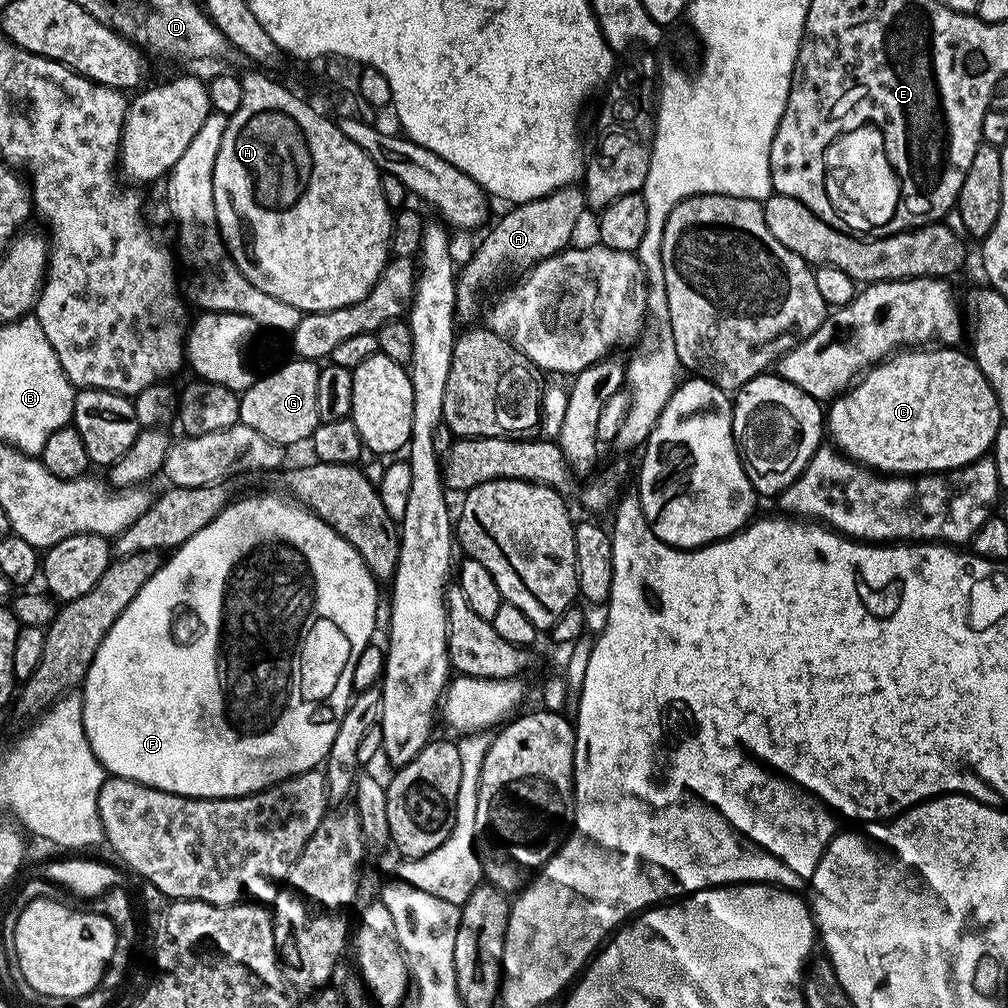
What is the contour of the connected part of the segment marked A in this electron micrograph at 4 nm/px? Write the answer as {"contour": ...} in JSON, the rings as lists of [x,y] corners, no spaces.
{"contour":[[[569,186],[507,210],[509,212],[496,225],[493,223],[483,233],[484,241],[477,246],[476,253],[468,260],[468,265],[459,269],[456,282],[456,314],[461,321],[470,319],[476,312],[476,287],[479,286],[480,280],[486,279],[487,276],[496,276],[507,268],[527,270],[533,264],[556,256],[569,247],[573,243],[572,235],[580,224],[580,215],[586,212],[586,201],[579,187]]]}

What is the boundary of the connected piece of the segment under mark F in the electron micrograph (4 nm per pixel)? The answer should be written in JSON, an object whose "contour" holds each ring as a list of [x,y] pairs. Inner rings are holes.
{"contour":[[[280,496],[233,499],[205,528],[198,530],[198,534],[191,536],[161,563],[154,578],[150,578],[150,582],[138,590],[130,606],[122,610],[118,622],[110,626],[102,646],[98,646],[94,654],[94,662],[90,662],[90,670],[84,675],[82,685],[82,718],[86,738],[105,773],[130,778],[139,784],[179,796],[226,800],[260,792],[271,784],[279,784],[281,780],[319,769],[323,765],[330,746],[334,746],[338,726],[352,702],[354,665],[358,663],[356,654],[374,640],[372,631],[376,628],[378,581],[362,562],[358,550],[354,550],[346,538],[339,536],[307,508],[301,508],[291,499]]]}

